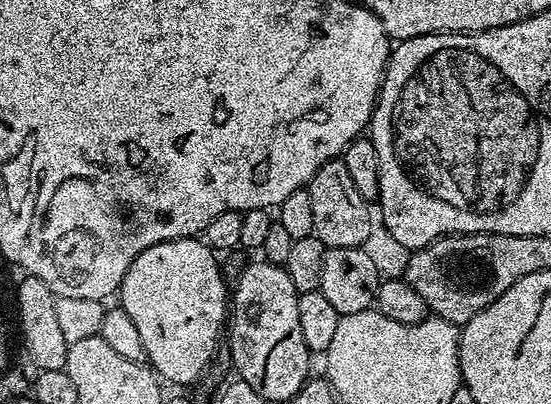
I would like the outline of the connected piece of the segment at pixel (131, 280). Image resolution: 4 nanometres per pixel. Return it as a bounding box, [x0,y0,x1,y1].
[120,237,228,385]

